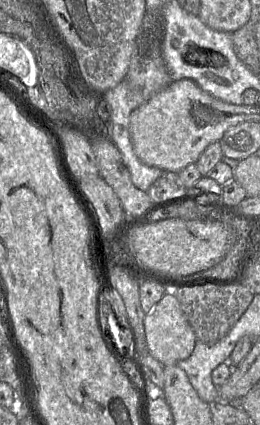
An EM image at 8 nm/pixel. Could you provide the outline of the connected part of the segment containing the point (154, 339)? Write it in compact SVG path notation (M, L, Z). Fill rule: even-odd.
M168 292L145 315L144 329L149 353L162 365L174 365L178 361L187 359L196 345L193 328L182 312L174 293Z

